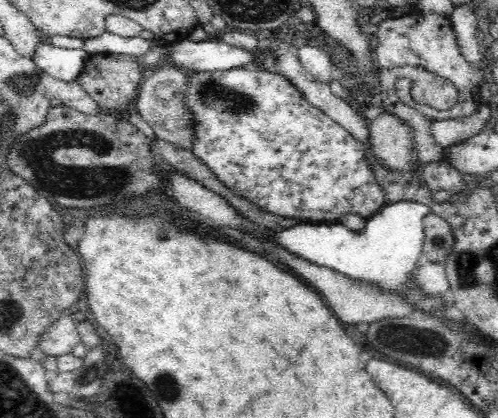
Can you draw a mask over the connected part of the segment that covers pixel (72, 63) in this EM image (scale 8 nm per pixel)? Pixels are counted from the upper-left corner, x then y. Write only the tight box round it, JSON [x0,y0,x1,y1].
[35,40,90,81]

